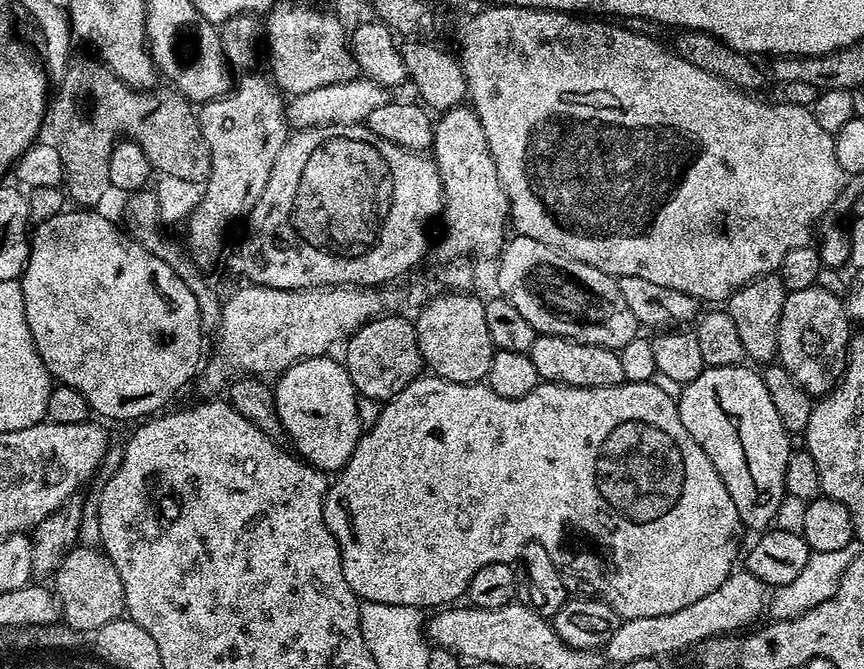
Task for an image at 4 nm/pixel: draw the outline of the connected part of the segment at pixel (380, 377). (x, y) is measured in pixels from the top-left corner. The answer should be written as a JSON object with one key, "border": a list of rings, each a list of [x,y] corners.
{"border":[[[385,314],[369,324],[363,324],[358,331],[352,333],[343,345],[342,363],[347,368],[352,384],[357,393],[366,400],[387,402],[410,382],[421,375],[425,367],[424,359],[418,346],[416,326],[411,319],[397,314]]]}

